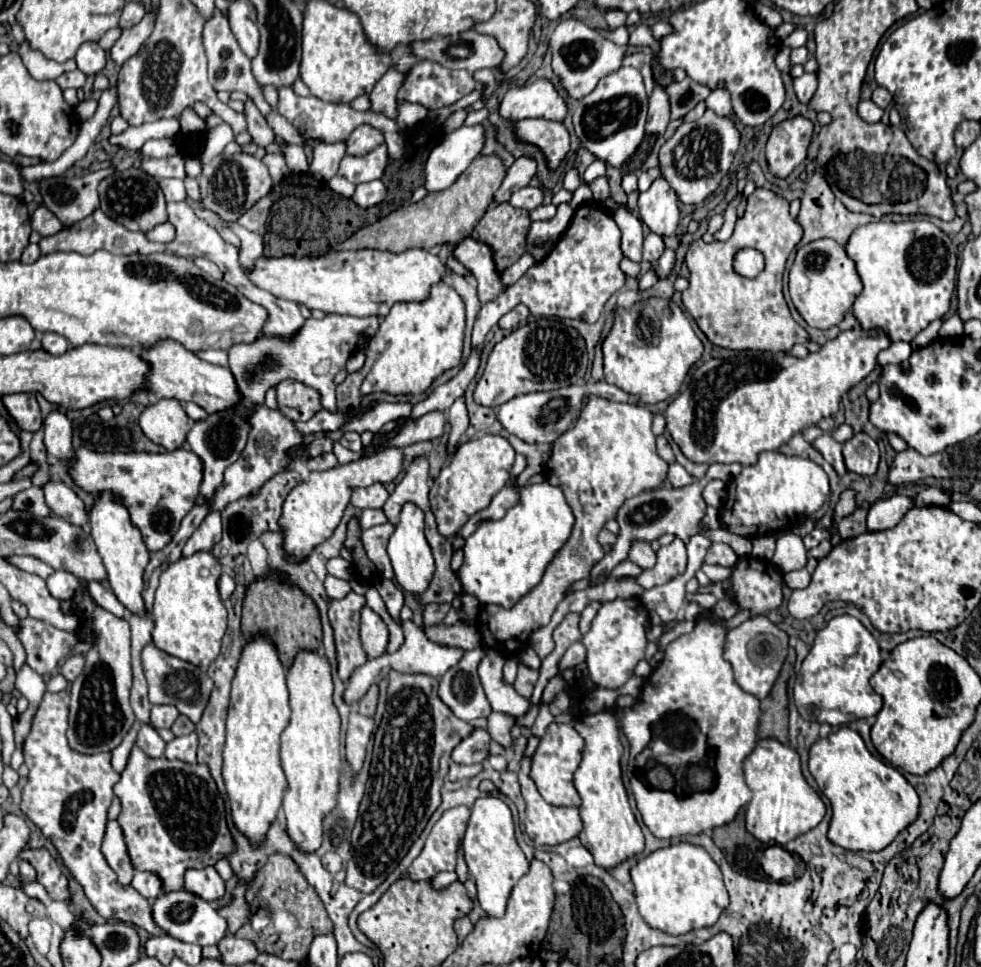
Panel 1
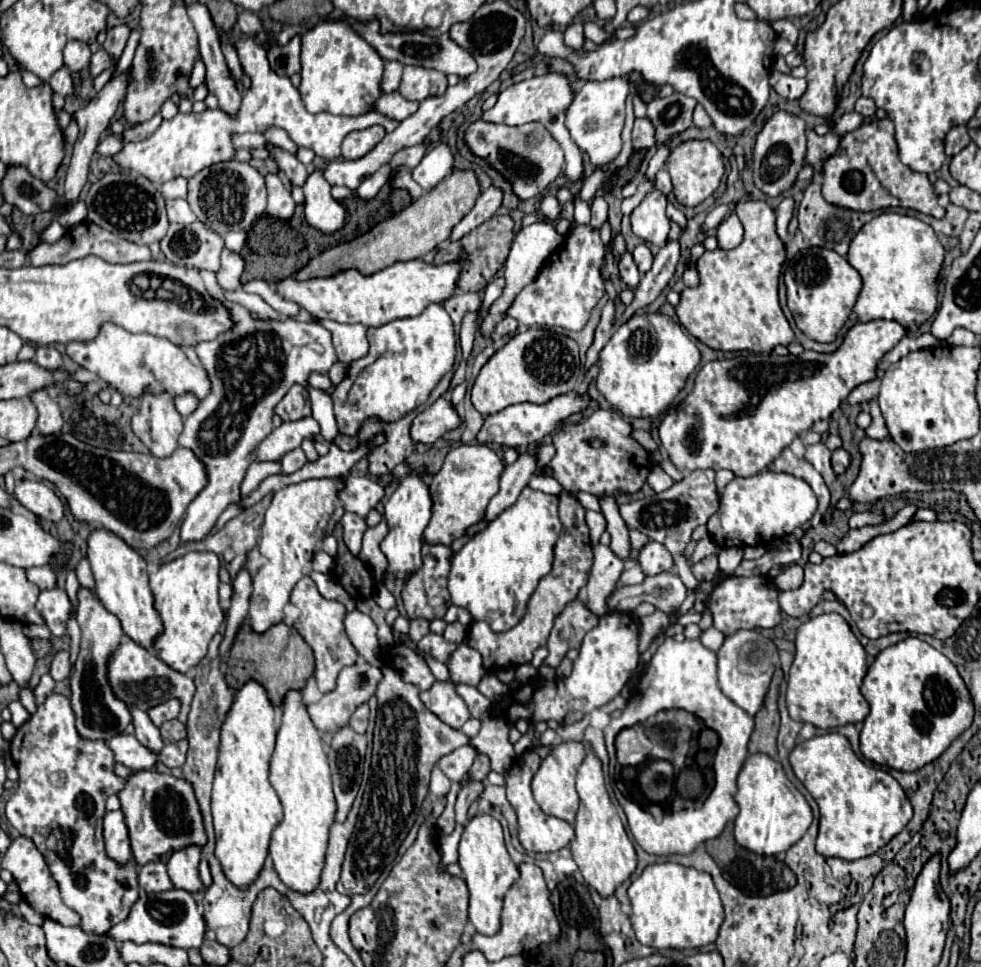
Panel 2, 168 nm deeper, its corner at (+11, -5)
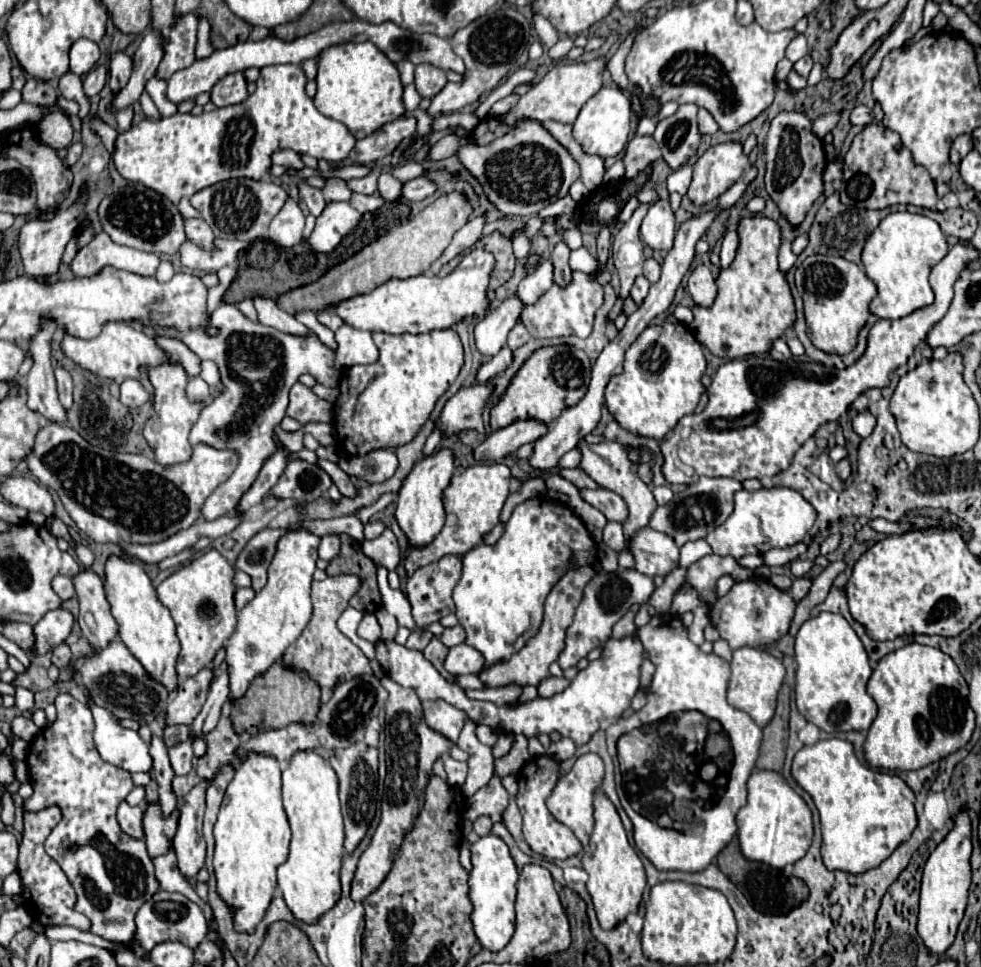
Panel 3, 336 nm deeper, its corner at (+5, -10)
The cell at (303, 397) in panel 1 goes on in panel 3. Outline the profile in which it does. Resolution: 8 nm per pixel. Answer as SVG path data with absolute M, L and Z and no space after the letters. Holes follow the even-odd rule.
M297 382L289 392L289 408L287 416L307 422L333 422L333 406L313 394L311 388Z

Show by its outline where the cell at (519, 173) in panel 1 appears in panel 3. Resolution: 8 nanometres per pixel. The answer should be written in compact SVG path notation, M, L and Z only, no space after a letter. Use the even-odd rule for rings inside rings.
M477 216L477 218L471 218L451 240L451 244L445 248L445 252L441 254L441 258L433 264L433 274L437 274L441 270L443 264L447 264L451 258L467 252L469 248L473 248L473 244L481 238L481 230L485 226L485 218L483 216Z

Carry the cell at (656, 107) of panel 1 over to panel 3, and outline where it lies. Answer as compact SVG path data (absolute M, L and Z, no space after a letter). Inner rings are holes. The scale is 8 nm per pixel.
M635 136L629 140L627 150L623 154L623 164L625 164L625 178L635 178L641 170L645 170L651 162L661 158L659 146L655 144L653 136Z

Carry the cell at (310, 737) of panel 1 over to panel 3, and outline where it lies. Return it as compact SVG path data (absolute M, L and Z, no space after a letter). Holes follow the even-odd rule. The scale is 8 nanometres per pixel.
M311 750L297 752L283 772L283 808L291 824L291 850L285 864L277 868L279 890L293 916L315 924L341 898L339 870L343 860L343 818L337 796L335 770Z

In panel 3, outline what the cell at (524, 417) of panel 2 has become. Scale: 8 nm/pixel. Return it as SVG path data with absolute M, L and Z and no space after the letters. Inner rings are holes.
M519 420L513 422L507 428L501 428L493 434L489 434L475 450L475 460L501 460L509 454L513 454L519 446L531 444L537 438L541 438L547 432L547 426L537 420Z

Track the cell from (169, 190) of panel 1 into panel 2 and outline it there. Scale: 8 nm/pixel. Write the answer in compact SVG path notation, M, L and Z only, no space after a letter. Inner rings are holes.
M185 199L167 201L167 217L171 223L193 223L197 219Z

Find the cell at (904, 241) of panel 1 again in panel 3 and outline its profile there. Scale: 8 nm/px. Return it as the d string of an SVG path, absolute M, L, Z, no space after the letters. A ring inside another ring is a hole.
M893 212L885 216L863 248L865 272L879 290L869 306L871 312L879 318L897 320L917 308L929 306L933 302L929 272L941 258L945 258L945 254L947 240L935 220L913 212Z

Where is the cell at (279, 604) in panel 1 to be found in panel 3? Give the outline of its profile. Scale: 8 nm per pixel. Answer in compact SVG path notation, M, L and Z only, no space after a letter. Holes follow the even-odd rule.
M273 664L259 680L253 680L247 696L243 700L235 700L231 706L231 722L235 732L241 736L243 732L255 736L265 730L279 730L289 726L291 722L297 724L313 724L319 712L319 688L317 684L305 674L283 664Z

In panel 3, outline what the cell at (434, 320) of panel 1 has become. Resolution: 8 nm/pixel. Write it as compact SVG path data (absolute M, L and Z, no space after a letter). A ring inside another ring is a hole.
M451 328L433 330L433 332L417 334L417 336L413 334L393 336L393 334L375 332L373 340L379 348L379 360L369 366L353 366L345 370L339 382L339 398L333 404L339 450L347 456L365 456L367 452L377 450L377 448L395 448L395 446L403 446L411 442L421 430L423 422L429 420L437 400L455 382L463 366L463 346L457 332Z

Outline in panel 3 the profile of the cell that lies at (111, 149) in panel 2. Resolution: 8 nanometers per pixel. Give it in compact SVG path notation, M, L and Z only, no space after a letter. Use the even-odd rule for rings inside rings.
M93 114L91 116L91 126L95 128L95 132L101 136L101 140L103 140L103 144L109 148L109 152L113 152L113 144L115 144L115 138L117 138L117 130L115 128L111 128L111 126L107 126L97 114Z

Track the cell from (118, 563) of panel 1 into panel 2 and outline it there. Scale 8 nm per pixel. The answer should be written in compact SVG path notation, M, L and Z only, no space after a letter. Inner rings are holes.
M103 527L91 531L87 539L87 559L95 575L97 599L109 613L119 617L125 635L129 635L135 643L139 643L145 649L151 647L153 639L161 631L161 619L153 607L145 559L135 549L131 549L121 537Z

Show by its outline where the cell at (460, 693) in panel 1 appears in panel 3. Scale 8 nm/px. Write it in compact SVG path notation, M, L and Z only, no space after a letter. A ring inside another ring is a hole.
M425 700L423 702L423 720L431 730L443 734L447 740L455 744L463 728L463 722L465 722L465 712L447 704L445 700L433 700L433 702Z

